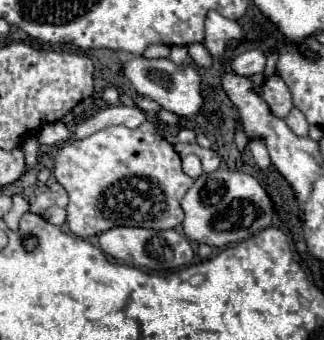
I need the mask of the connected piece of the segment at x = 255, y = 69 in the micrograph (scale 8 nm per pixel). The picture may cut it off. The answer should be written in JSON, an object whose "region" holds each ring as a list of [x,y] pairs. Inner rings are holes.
{"region":[[[246,50],[232,58],[230,68],[238,76],[254,76],[254,74],[262,74],[264,64],[266,64],[266,56],[260,50]]]}

